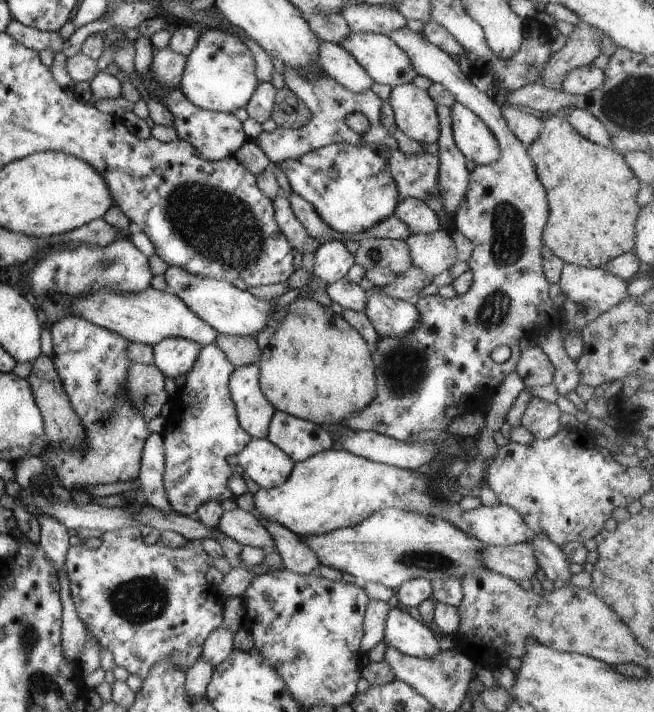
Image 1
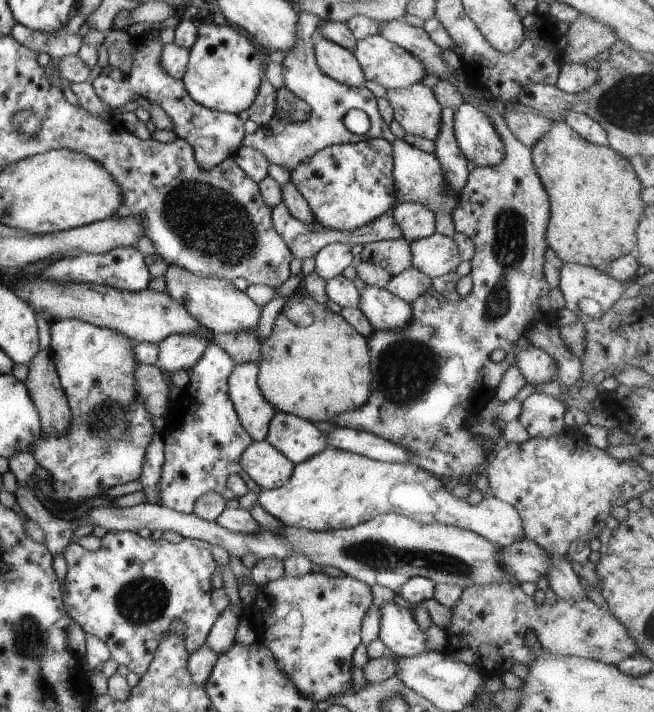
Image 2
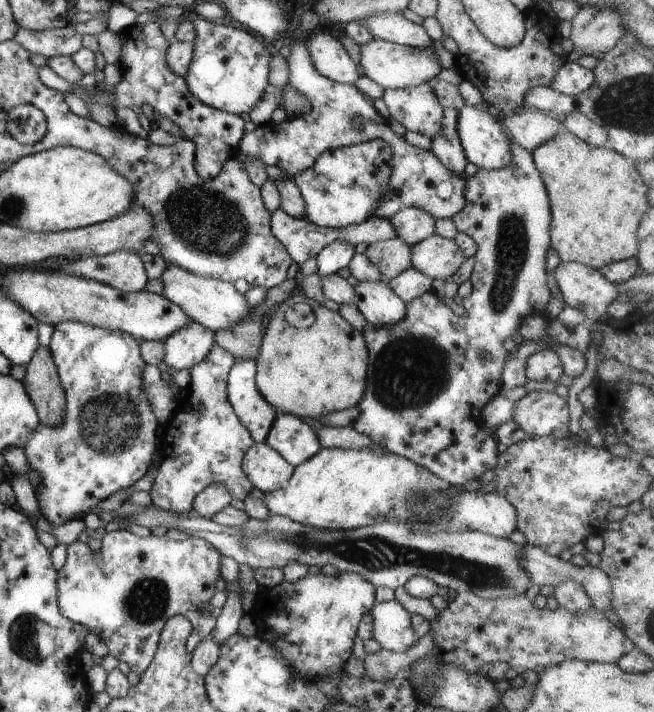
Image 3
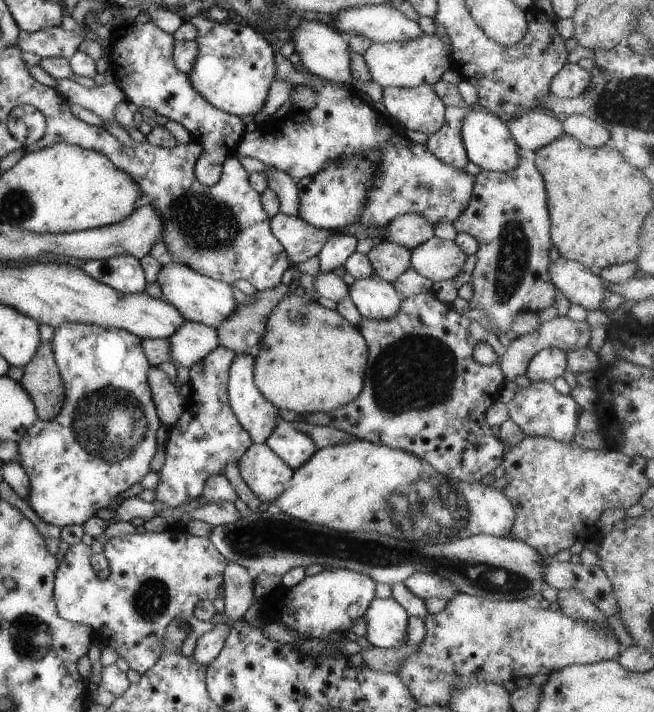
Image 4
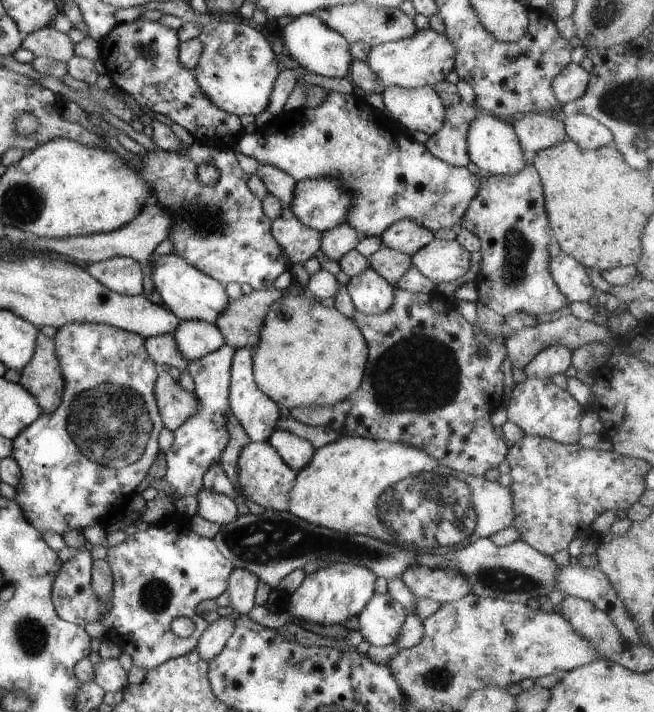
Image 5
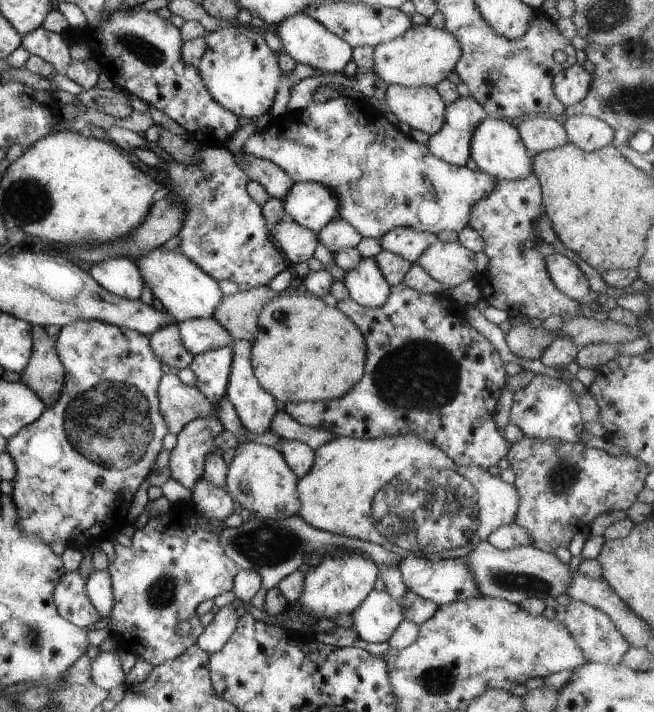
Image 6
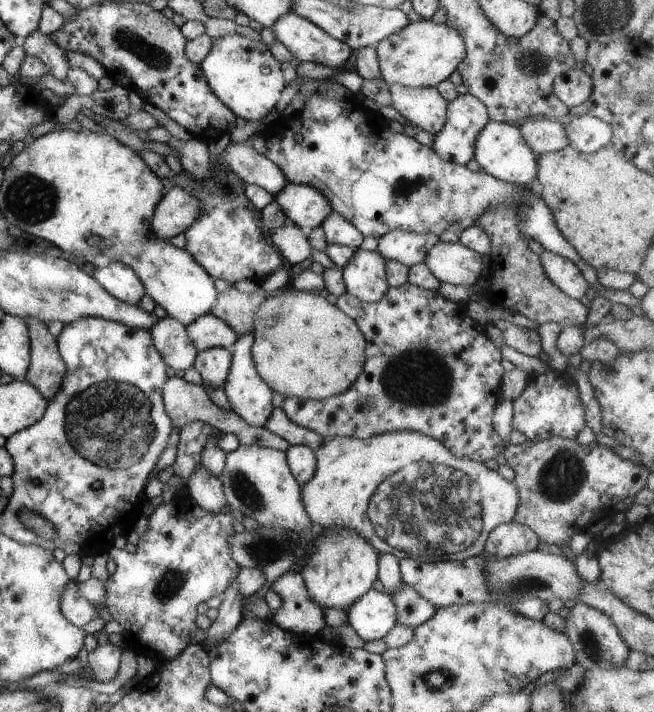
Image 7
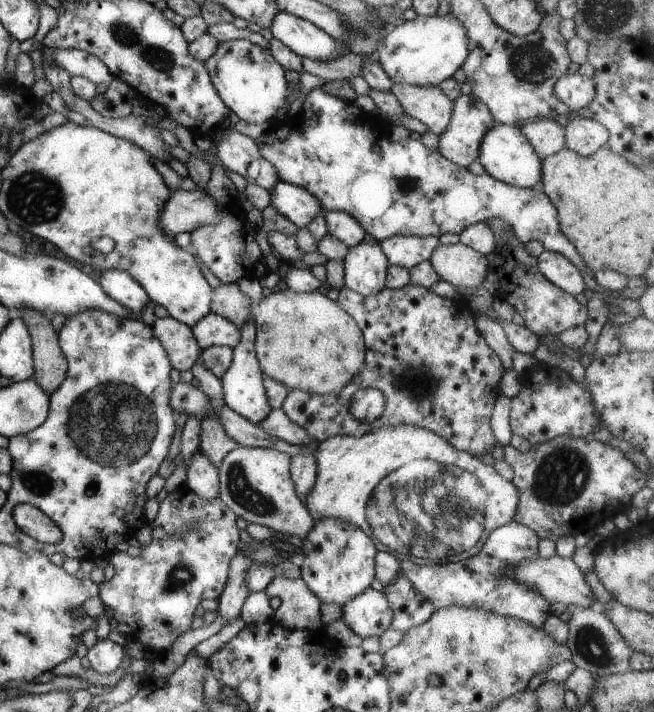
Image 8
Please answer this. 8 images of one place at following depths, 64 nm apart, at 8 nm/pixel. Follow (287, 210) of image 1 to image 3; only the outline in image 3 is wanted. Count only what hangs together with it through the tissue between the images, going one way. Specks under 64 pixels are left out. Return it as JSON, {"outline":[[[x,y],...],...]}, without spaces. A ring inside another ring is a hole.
{"outline":[[[278,208],[278,210],[271,212],[270,226],[272,234],[276,236],[276,240],[282,243],[290,258],[298,265],[309,258],[315,257],[327,244],[336,240],[346,240],[346,242],[350,242],[350,244],[356,246],[360,242],[370,245],[376,241],[386,241],[396,237],[396,233],[391,227],[391,222],[384,220],[384,218],[376,218],[374,215],[364,222],[350,225],[346,228],[329,229],[316,226],[316,224],[308,222],[305,218],[294,218],[286,214],[281,208]]]}

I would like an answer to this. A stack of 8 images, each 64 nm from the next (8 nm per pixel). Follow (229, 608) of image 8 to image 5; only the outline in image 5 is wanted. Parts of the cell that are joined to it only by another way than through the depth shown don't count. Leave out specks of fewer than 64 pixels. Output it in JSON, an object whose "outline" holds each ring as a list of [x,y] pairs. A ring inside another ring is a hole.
{"outline":[[[227,615],[208,625],[208,628],[200,635],[196,649],[204,660],[212,660],[226,644],[226,641],[234,632],[235,616]]]}

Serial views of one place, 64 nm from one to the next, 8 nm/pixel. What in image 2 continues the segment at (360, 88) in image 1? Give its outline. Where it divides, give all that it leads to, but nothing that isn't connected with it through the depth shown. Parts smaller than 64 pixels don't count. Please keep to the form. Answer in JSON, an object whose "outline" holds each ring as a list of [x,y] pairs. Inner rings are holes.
{"outline":[[[317,38],[314,53],[325,76],[350,87],[365,87],[367,79],[351,51],[330,40]]]}

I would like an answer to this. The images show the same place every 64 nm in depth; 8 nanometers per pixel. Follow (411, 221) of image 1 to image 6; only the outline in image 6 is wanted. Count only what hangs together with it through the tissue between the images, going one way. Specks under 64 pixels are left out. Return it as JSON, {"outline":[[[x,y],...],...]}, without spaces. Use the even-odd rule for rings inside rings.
{"outline":[[[396,227],[380,237],[380,246],[382,251],[396,254],[414,264],[428,250],[428,246],[432,246],[437,240],[436,234]]]}

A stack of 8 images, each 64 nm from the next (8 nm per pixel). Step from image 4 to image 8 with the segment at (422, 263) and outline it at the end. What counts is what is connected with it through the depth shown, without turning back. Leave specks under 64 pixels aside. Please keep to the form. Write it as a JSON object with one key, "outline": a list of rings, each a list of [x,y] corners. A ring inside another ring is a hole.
{"outline":[[[460,242],[453,245],[440,243],[429,260],[442,281],[457,287],[482,288],[491,271],[484,254]]]}

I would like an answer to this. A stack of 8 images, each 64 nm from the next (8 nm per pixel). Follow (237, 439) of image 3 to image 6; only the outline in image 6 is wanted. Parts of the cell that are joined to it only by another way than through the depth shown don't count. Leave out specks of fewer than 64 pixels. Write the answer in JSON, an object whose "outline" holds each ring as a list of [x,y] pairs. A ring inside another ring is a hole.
{"outline":[[[230,343],[219,349],[196,354],[192,364],[188,366],[198,378],[195,386],[198,386],[200,392],[214,405],[216,405],[216,398],[226,396],[233,358],[232,348],[233,343]],[[216,416],[189,422],[177,434],[177,444],[171,450],[169,460],[170,479],[180,482],[187,495],[204,474],[204,462],[208,454],[216,452],[216,436],[225,430]]]}

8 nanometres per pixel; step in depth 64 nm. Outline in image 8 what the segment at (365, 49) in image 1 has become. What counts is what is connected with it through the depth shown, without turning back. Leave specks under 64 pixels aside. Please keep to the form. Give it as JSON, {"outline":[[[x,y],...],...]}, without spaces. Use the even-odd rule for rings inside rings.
{"outline":[[[438,14],[430,17],[418,15],[416,19],[404,21],[400,25],[391,27],[384,36],[384,40],[378,46],[376,57],[381,64],[388,78],[394,83],[412,86],[439,86],[439,84],[452,77],[454,72],[461,68],[468,56],[468,34],[466,28],[462,26],[460,20],[454,18],[454,14],[439,16]]]}

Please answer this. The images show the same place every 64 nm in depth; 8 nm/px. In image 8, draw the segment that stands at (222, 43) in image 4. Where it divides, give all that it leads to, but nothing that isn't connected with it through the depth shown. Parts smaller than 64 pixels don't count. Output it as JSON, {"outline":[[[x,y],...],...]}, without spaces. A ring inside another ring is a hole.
{"outline":[[[246,39],[230,40],[230,42],[221,40],[218,50],[204,61],[204,66],[210,72],[218,96],[231,110],[234,119],[242,119],[248,124],[272,124],[282,114],[287,104],[290,86],[284,77],[286,69],[272,57],[270,49],[252,44]]]}

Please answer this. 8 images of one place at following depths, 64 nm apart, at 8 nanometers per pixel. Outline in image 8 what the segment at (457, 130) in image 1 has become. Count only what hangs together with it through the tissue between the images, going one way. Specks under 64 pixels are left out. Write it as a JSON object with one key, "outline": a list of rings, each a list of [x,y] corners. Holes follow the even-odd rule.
{"outline":[[[494,124],[480,142],[478,160],[485,172],[500,182],[525,189],[533,189],[542,182],[541,158],[518,125]]]}

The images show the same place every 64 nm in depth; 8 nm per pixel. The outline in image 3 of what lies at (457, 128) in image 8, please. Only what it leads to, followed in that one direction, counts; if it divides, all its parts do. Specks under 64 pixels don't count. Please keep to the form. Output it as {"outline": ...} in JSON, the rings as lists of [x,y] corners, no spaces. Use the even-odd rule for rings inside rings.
{"outline":[[[455,109],[444,110],[442,130],[434,138],[430,138],[430,150],[450,173],[466,177],[465,168],[468,162],[456,131],[458,114]]]}

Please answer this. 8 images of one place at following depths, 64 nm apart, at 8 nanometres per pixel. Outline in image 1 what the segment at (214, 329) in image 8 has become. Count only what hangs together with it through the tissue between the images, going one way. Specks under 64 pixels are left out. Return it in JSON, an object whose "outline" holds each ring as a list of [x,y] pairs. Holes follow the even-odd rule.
{"outline":[[[166,338],[153,347],[153,366],[166,378],[186,375],[198,359],[201,347],[184,338]]]}

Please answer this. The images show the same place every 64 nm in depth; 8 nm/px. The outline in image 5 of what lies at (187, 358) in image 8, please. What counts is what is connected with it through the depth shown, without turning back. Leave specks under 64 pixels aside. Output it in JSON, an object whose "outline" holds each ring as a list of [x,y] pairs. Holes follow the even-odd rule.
{"outline":[[[160,334],[145,339],[148,356],[159,366],[168,364],[175,373],[187,370],[188,360],[178,352],[178,344],[173,334]]]}

